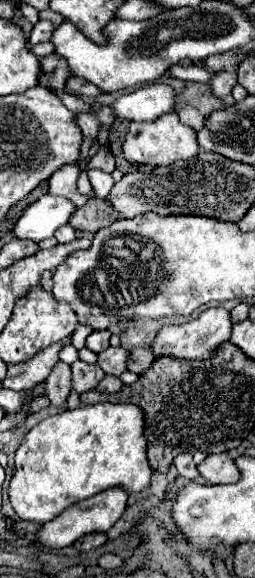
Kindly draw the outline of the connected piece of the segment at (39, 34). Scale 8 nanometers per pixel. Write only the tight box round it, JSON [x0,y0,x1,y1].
[30,20,54,44]

